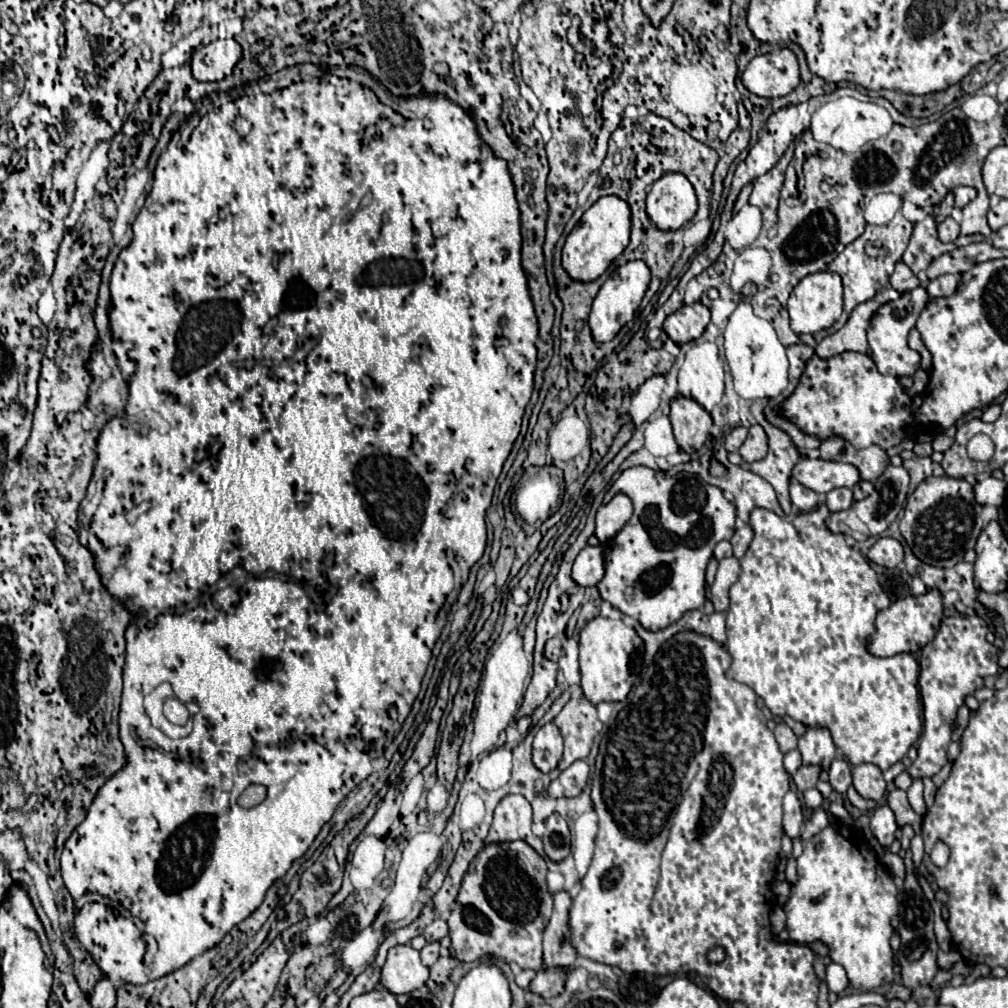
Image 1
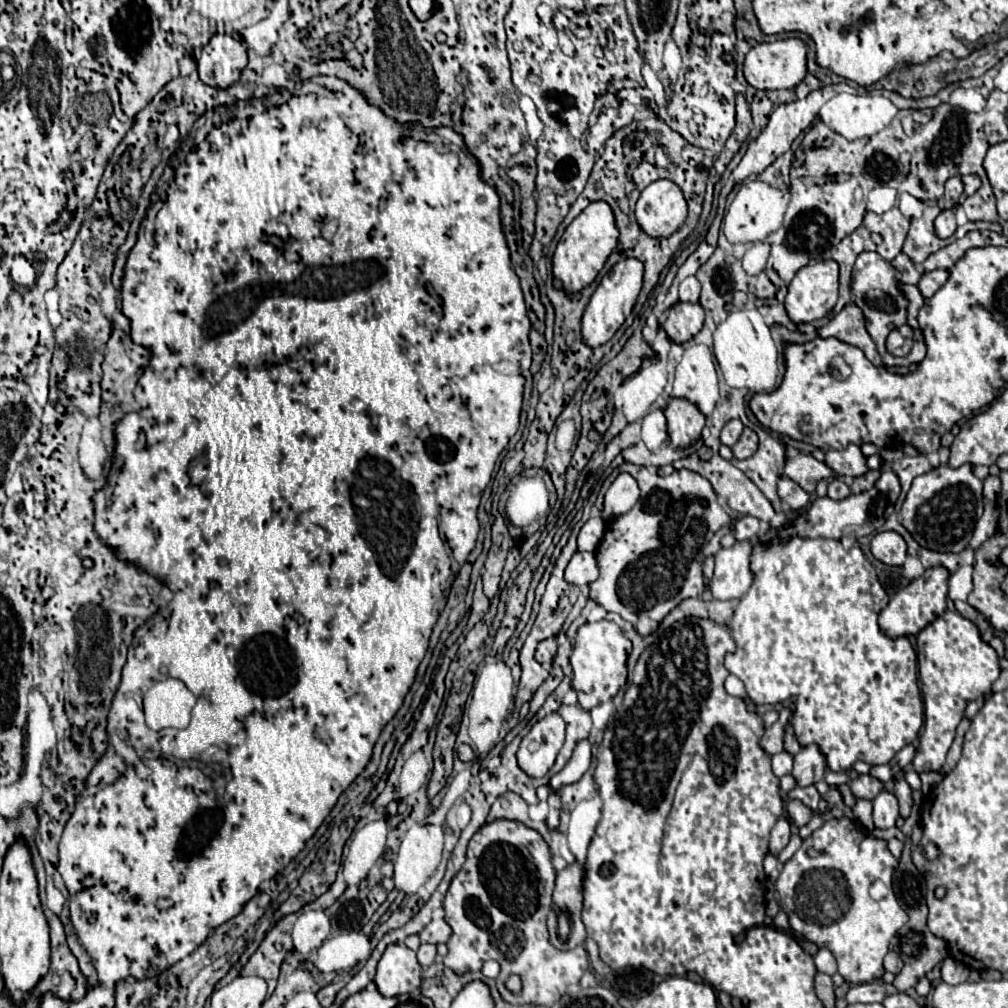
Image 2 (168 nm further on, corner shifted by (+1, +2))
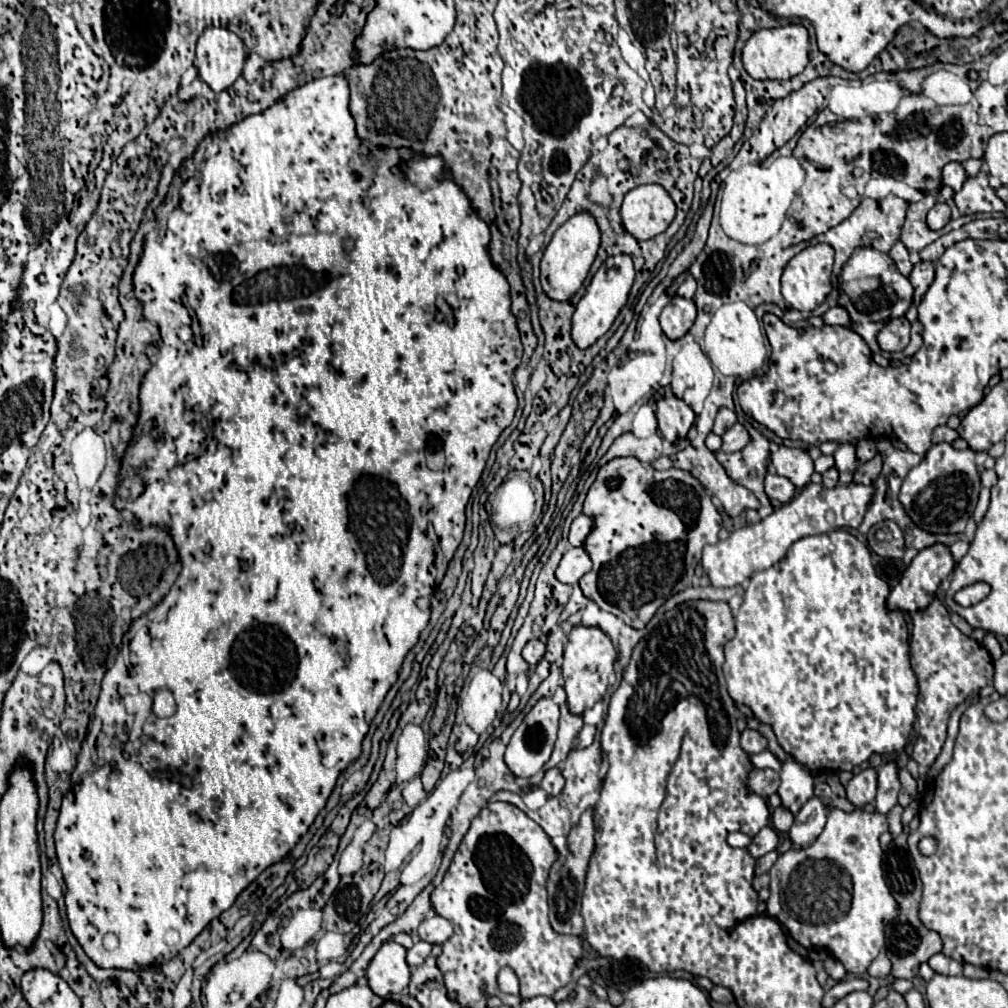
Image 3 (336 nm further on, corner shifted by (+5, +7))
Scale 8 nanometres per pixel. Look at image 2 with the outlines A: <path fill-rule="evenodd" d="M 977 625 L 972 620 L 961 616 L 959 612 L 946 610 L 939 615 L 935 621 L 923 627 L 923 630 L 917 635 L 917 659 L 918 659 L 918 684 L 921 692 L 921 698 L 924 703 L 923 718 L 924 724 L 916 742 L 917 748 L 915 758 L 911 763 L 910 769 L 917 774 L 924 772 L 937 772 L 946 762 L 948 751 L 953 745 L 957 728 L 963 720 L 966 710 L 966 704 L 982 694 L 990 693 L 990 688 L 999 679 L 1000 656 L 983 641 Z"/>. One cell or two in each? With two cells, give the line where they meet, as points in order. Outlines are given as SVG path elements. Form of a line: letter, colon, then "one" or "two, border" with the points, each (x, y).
A: one

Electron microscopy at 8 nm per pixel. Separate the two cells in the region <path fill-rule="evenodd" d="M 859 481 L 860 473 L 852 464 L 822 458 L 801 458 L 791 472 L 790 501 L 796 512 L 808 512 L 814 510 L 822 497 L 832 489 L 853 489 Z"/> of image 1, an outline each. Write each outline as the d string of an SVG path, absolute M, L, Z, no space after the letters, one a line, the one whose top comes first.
M801 458L792 469L791 477L802 486L824 497L834 488L846 487L853 489L861 481L860 473L852 464L818 458Z
M791 477L789 482L790 501L796 512L808 512L814 510L820 503L822 496L802 486L798 480Z

